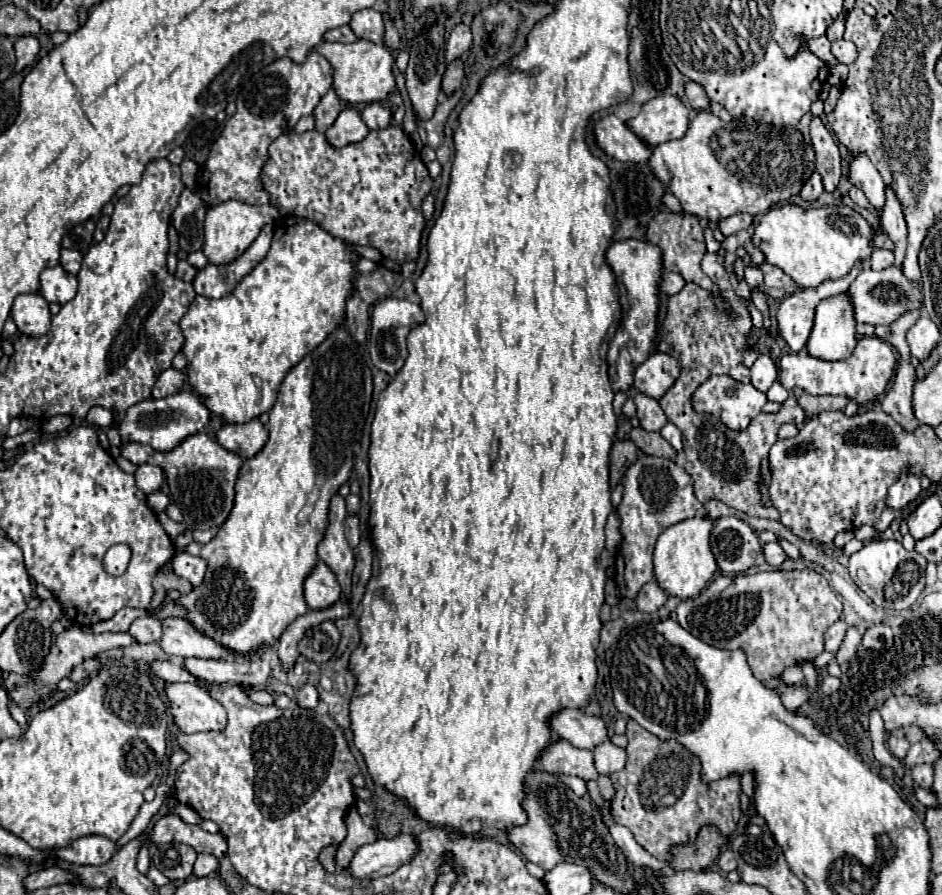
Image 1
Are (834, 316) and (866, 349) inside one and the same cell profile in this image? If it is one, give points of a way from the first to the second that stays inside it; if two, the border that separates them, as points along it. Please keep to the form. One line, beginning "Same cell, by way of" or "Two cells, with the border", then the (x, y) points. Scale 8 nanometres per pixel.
Two cells, with the border (805, 350), (811, 356), (821, 358), (821, 360), (847, 360), (853, 353), (859, 338)

